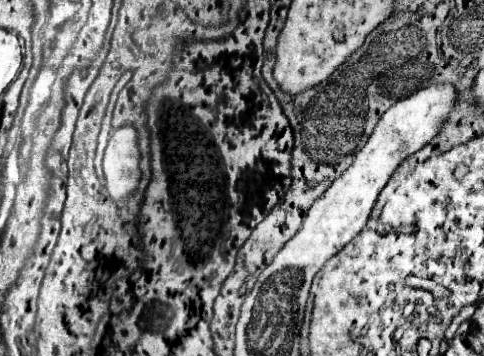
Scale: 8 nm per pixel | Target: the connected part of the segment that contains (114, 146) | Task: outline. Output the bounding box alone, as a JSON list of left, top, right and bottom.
[104,126,140,200]

